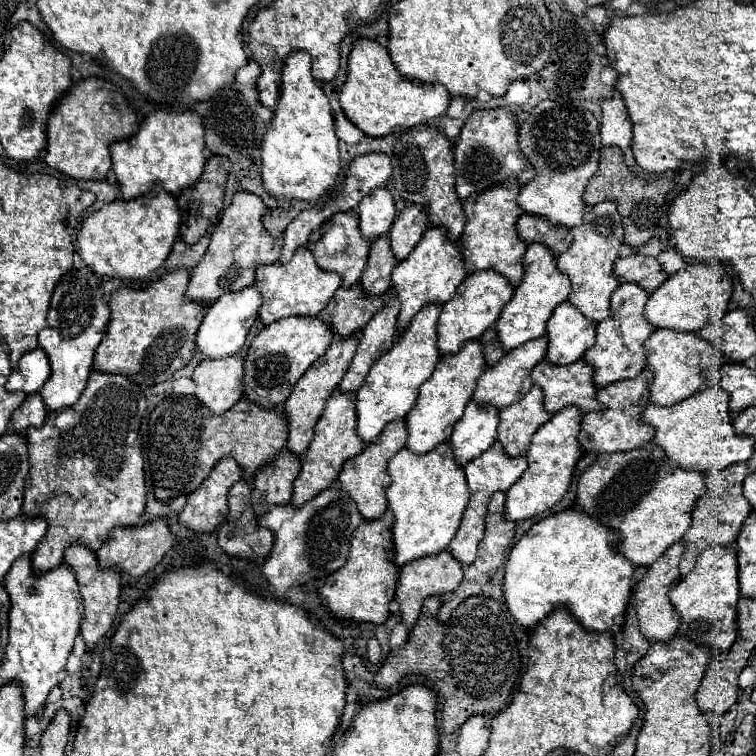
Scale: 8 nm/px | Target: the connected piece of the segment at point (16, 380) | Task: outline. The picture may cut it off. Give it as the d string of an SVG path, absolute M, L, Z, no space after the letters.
M34 349L34 351L28 351L20 361L18 361L18 367L10 373L8 377L8 383L6 383L6 389L10 393L16 393L16 391L22 391L26 395L30 393L38 393L40 387L48 381L48 375L50 375L50 363L48 363L48 357L44 351Z

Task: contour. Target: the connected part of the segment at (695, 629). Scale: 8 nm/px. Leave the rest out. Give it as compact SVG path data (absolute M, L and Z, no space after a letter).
M712 545L698 555L694 569L668 593L670 603L680 615L680 633L702 647L716 647L726 653L736 639L738 565L734 547Z

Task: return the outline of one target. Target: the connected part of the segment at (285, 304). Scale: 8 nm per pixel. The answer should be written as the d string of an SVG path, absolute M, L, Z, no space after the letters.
M300 247L296 251L296 255L286 263L286 265L266 265L266 267L258 267L256 269L256 281L254 287L260 291L262 295L262 305L260 305L260 321L264 325L270 325L274 321L280 321L284 317L312 317L318 315L328 301L332 299L332 295L336 293L336 289L342 285L340 275L336 273L328 273L322 271L316 261L312 251L308 251L306 247Z

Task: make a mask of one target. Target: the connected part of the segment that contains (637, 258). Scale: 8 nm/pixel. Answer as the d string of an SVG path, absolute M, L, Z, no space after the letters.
M630 255L630 257L618 259L616 267L614 267L614 275L622 283L636 283L638 287L642 287L644 291L650 291L650 293L668 279L668 275L662 271L660 263L656 259L644 257L644 255Z

